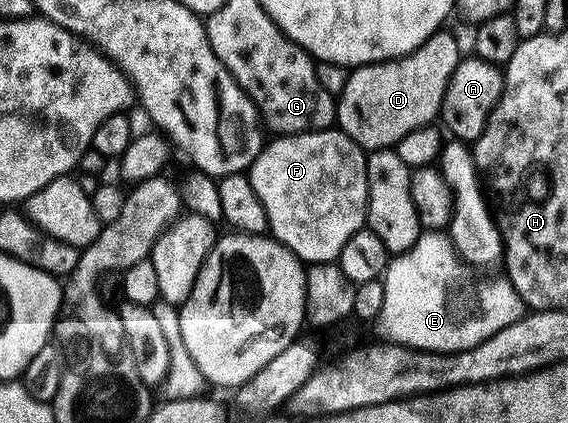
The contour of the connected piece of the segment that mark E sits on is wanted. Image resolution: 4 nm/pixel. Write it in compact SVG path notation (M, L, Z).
M433 230L422 231L407 251L394 255L384 274L383 310L375 327L386 341L422 348L425 352L462 352L479 346L491 334L511 326L526 315L527 305L521 301L508 276L489 276L477 297L477 284L470 269L451 247L448 239L440 240Z

